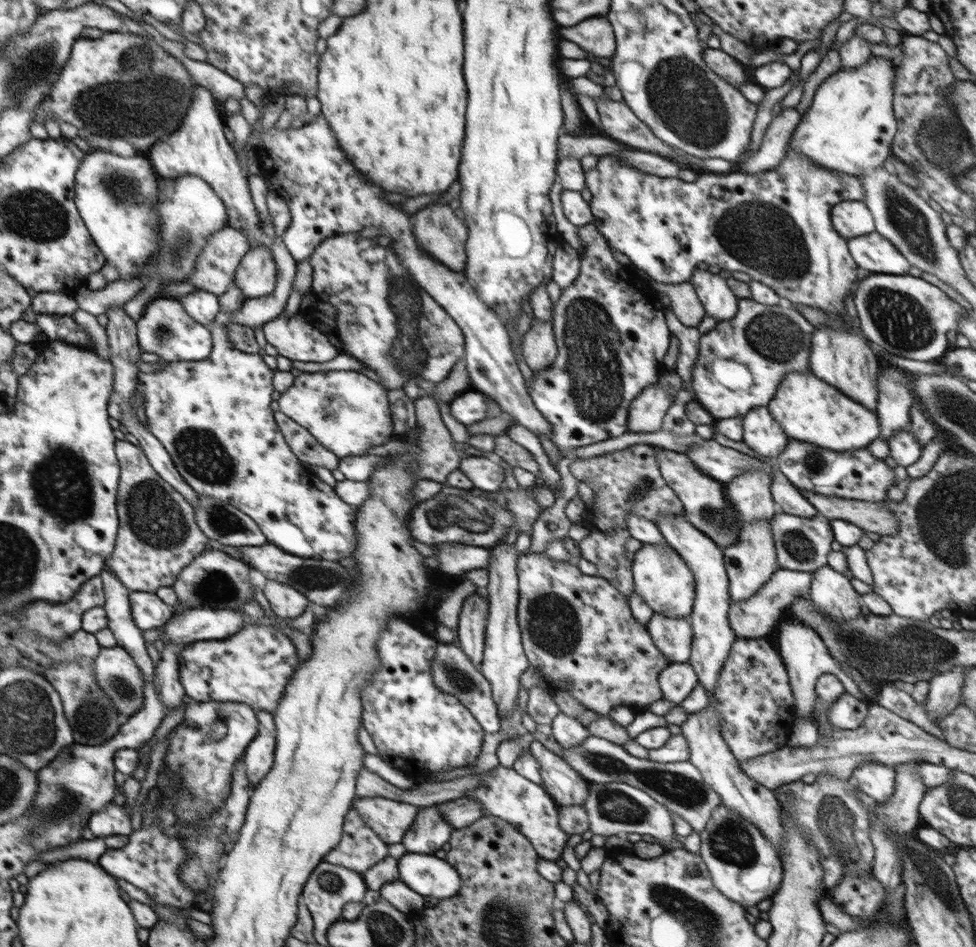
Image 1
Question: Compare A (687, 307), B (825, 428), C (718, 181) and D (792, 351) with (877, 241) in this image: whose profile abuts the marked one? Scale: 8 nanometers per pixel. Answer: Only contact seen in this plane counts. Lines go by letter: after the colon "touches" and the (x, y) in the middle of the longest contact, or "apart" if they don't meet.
A: apart
B: apart
C: touches (851, 254)
D: apart

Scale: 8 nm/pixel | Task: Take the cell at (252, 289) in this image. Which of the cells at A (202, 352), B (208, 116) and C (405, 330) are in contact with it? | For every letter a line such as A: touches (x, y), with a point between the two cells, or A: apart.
A: apart
B: touches (258, 245)
C: apart

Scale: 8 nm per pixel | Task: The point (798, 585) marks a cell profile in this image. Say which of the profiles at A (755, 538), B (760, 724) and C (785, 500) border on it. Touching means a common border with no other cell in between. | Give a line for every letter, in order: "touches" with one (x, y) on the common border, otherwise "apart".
A: touches (757, 589)
B: touches (751, 638)
C: apart

